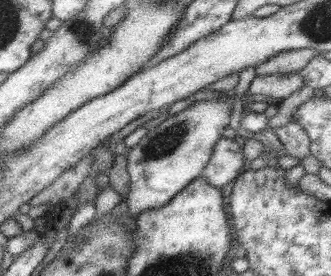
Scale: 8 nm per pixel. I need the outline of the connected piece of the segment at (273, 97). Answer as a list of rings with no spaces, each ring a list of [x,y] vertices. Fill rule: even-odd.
[[[298,73],[255,76],[248,85],[247,94],[268,96],[269,102],[280,102],[302,86]]]

